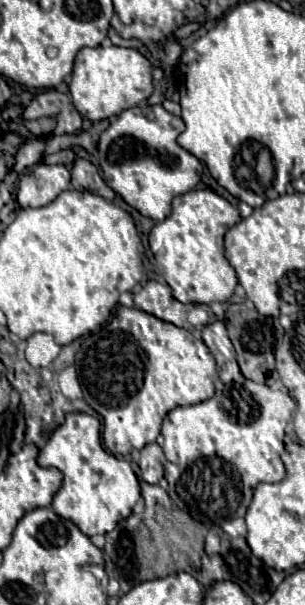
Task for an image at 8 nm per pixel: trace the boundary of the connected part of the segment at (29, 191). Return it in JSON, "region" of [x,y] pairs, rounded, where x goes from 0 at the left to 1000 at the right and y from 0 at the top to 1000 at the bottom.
{"region":[[[121,269],[62,293],[56,332],[69,342],[141,342],[161,339],[200,316],[220,316],[226,306],[233,289],[213,273]]]}

